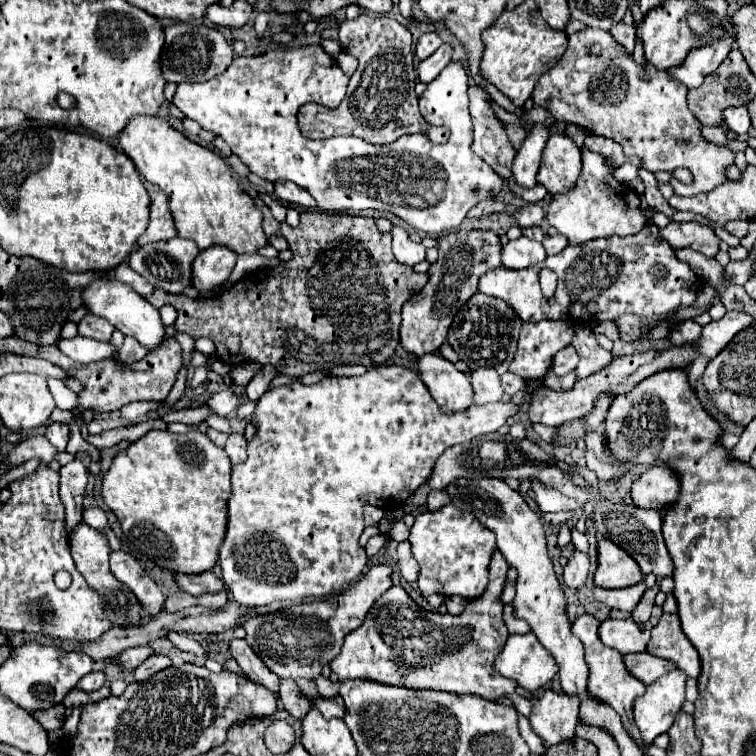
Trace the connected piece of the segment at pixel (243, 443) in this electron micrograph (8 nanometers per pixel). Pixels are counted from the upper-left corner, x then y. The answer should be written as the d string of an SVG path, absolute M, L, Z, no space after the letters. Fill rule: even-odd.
M231 434L227 444L225 444L225 452L231 458L231 464L241 464L247 460L247 440L243 434Z

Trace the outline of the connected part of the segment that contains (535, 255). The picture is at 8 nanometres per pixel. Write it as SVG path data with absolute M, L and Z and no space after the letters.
M519 238L519 240L509 240L501 248L501 264L509 270L523 270L527 266L539 264L547 258L545 248L541 242L529 240L529 238Z

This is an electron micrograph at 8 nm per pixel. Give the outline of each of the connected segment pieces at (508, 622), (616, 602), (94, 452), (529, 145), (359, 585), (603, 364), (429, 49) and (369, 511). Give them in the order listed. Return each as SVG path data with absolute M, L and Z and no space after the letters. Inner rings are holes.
M505 604L503 606L503 620L505 620L505 626L511 634L523 634L523 632L529 632L529 624L521 618L515 618L513 614L509 614L509 610L513 610L511 604Z
M639 582L635 586L627 586L621 590L607 590L607 588L593 588L593 596L597 602L607 604L609 608L617 608L623 612L633 612L635 606L639 604L643 592L645 592L645 582Z
M77 425L70 426L70 439L66 447L66 452L70 454L77 454L80 451L87 451L91 454L93 461L98 461L99 450L89 445L81 435L81 431Z
M535 124L527 134L523 146L513 160L513 180L523 188L533 188L537 184L537 168L541 164L541 150L549 138L549 128L545 124Z
M375 564L365 576L361 576L359 582L351 584L339 596L329 596L329 600L293 604L287 610L253 616L243 622L243 628L247 632L245 640L273 674L281 678L317 680L321 676L321 668L339 656L343 638L363 624L375 600L393 586L391 572L391 566Z
M579 326L575 330L575 338L571 342L575 346L575 350L579 352L579 366L575 370L577 378L587 378L595 372L601 372L603 368L607 368L613 362L613 354L609 350L603 350L597 340L593 338L589 326Z
M425 32L425 34L419 38L417 46L415 46L415 54L417 54L419 60L425 60L425 58L431 56L441 44L443 44L443 42L441 42L441 38L439 38L435 32Z
M365 504L365 506L363 506L363 516L365 516L365 524L371 526L371 524L377 524L377 522L383 518L383 510L381 510L379 506Z

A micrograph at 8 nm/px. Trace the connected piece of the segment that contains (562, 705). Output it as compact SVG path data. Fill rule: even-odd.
M545 690L545 694L533 704L529 716L533 730L545 740L547 746L571 740L577 720L579 698L555 690Z

